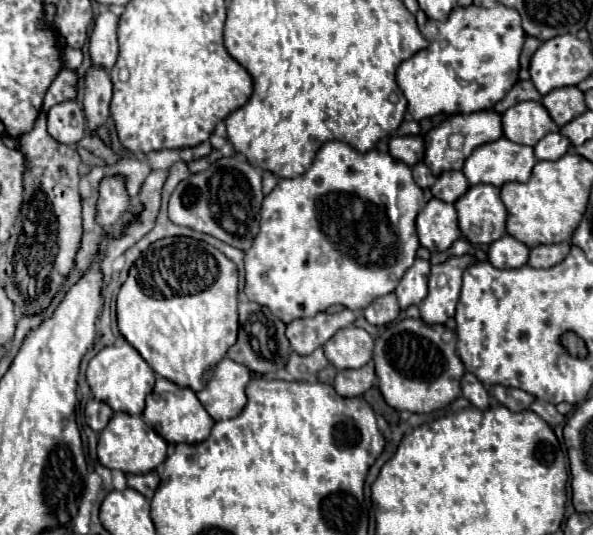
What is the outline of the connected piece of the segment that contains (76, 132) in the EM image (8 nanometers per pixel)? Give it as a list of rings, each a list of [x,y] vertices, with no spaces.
[[[71,99],[53,105],[47,111],[47,131],[53,139],[65,145],[75,145],[85,135],[85,115]]]

